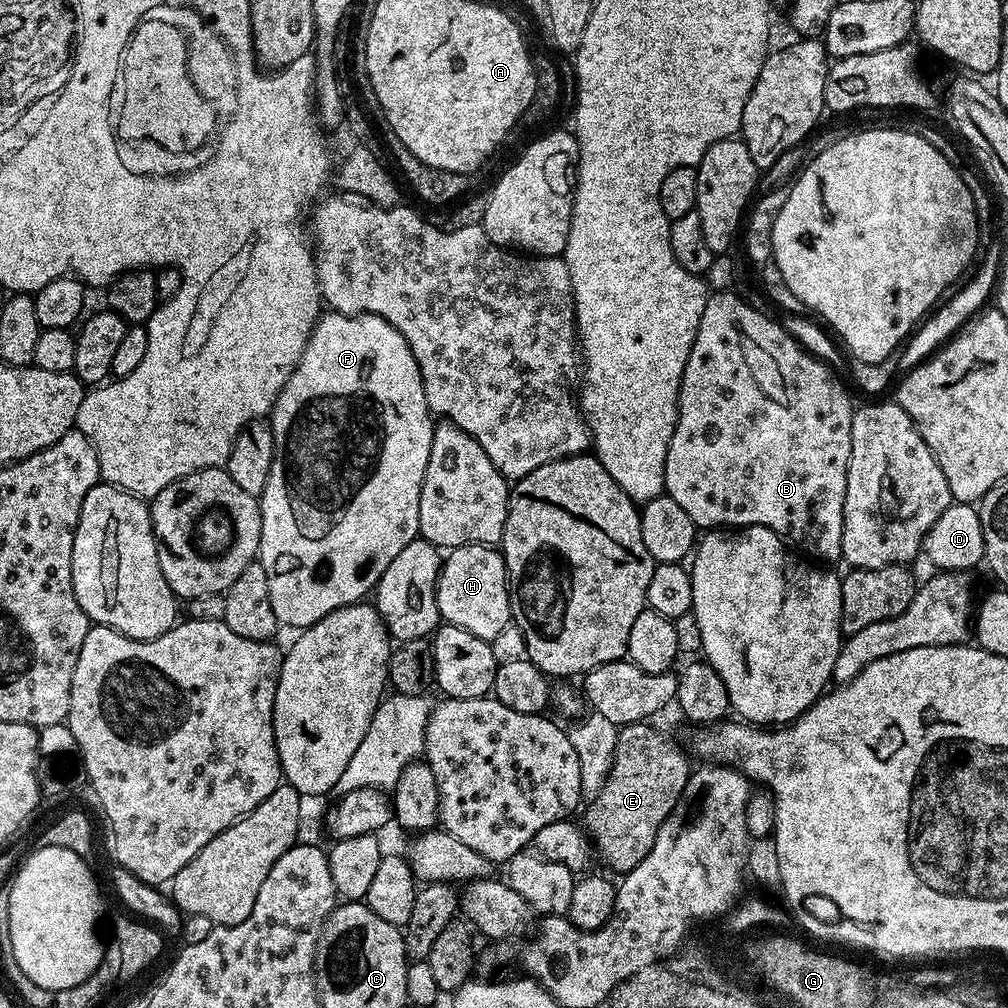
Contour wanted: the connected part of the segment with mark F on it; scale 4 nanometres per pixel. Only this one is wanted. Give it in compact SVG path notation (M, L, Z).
M328 310L317 320L296 369L290 374L284 389L276 395L276 404L270 413L270 423L274 434L274 462L270 466L270 478L266 478L264 493L258 498L258 562L266 570L266 578L270 582L268 601L270 606L274 606L277 621L281 625L289 624L290 627L296 628L295 630L303 630L342 606L361 603L367 597L364 595L367 592L369 595L375 589L386 566L390 566L390 562L398 558L398 553L411 540L420 536L420 495L426 474L426 462L430 458L434 416L428 410L420 367L410 350L407 338L380 316L347 316Z

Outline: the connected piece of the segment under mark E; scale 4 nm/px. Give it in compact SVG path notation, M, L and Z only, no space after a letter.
M648 722L625 724L619 729L612 765L604 785L596 797L587 801L583 809L585 812L582 824L588 833L588 839L594 845L595 855L599 859L601 856L619 874L626 874L634 866L638 866L638 862L642 862L646 854L650 854L650 846L654 846L654 838L658 838L662 822L666 822L666 818L679 802L690 775L687 754L670 737L663 736L650 725L652 724Z

